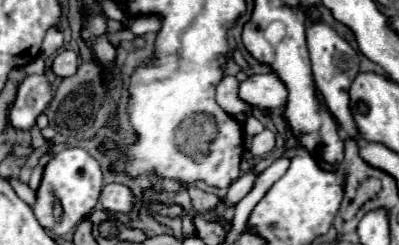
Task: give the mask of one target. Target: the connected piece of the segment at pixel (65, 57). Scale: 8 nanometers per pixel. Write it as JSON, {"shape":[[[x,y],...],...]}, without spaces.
{"shape":[[[64,49],[64,51],[56,53],[56,57],[52,59],[52,65],[50,65],[50,69],[54,71],[54,75],[58,75],[58,77],[74,75],[76,67],[78,67],[78,57],[70,49]]]}

